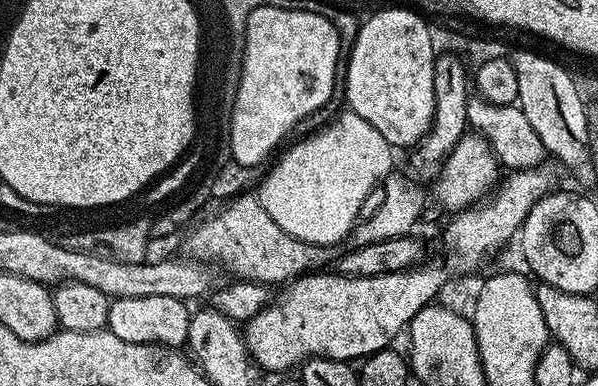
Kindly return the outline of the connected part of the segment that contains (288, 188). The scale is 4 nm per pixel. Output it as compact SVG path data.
M343 110L343 113L332 122L328 128L315 132L312 136L304 138L300 144L295 144L268 172L262 177L257 188L257 195L261 206L265 206L265 214L285 230L285 234L293 234L293 238L313 242L314 244L326 244L336 246L342 240L350 237L351 229L355 227L359 216L355 208L360 208L359 200L373 191L371 180L375 176L392 175L391 155L393 149L365 118L350 110Z

